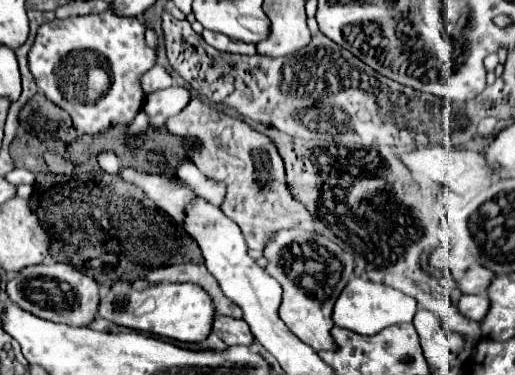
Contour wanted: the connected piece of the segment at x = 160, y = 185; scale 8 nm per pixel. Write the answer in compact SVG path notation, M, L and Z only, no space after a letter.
M124 169L122 173L122 179L128 181L128 183L134 183L136 187L140 187L152 201L156 201L168 215L172 215L176 221L180 221L180 211L184 209L182 205L188 203L190 199L190 193L182 189L172 189L164 179L156 177L156 175L150 175L146 171L138 171L138 169Z

